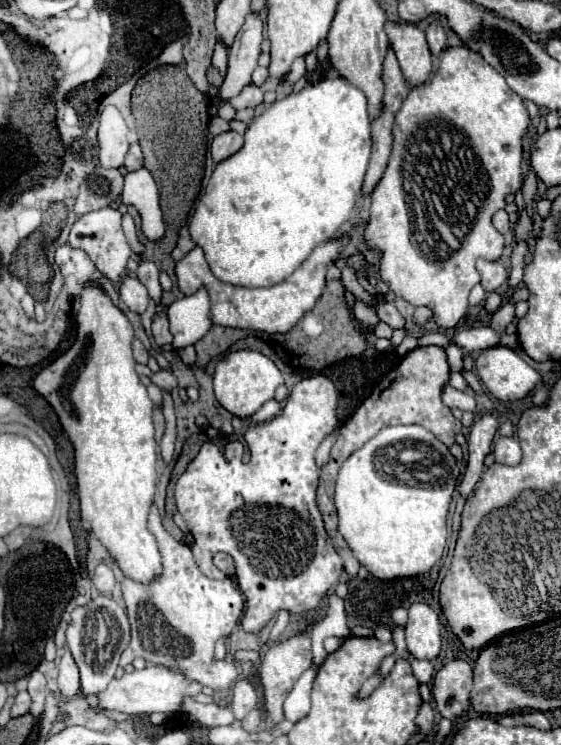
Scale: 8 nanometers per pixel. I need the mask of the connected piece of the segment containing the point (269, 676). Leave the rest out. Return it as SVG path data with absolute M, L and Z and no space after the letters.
M299 632L299 634L291 636L289 640L271 646L267 650L267 654L263 656L259 678L261 678L261 684L263 684L265 706L267 706L267 712L269 712L269 716L271 716L273 722L281 722L283 720L283 708L281 708L283 700L291 692L291 688L297 682L297 678L311 666L311 654L309 654L309 650L311 650L311 636L307 636L305 632Z

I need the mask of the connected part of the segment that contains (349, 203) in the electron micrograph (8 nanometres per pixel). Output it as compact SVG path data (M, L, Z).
M341 76L323 78L317 84L307 84L299 92L291 92L283 100L275 100L261 116L257 116L249 124L243 138L245 138L243 148L237 154L233 154L231 158L227 158L225 162L219 162L215 166L213 176L209 178L209 184L205 186L203 194L195 202L195 212L193 212L193 218L189 224L189 232L191 232L191 238L195 240L195 244L205 250L205 258L209 262L209 268L213 270L213 274L221 282L235 284L235 286L247 286L247 288L261 288L261 286L273 286L277 282L283 282L295 268L299 268L303 264L303 260L311 254L311 250L317 244L321 244L329 238L335 238L339 234L341 224L345 220L349 220L353 206L355 206L355 200L361 194L363 176L365 176L369 156L371 156L371 120L367 114L367 98L365 98L363 90L349 84Z

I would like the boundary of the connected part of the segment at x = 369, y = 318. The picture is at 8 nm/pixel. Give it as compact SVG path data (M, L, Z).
M355 302L353 316L355 316L359 322L363 322L363 324L367 324L367 326L371 326L371 328L379 322L379 318L377 318L375 310L373 310L373 308L369 308L369 306L365 306L363 302Z

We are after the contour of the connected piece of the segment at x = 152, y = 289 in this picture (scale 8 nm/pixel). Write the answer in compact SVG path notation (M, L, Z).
M141 262L137 270L139 282L149 290L149 296L159 302L161 300L161 284L159 284L159 268L153 262Z

